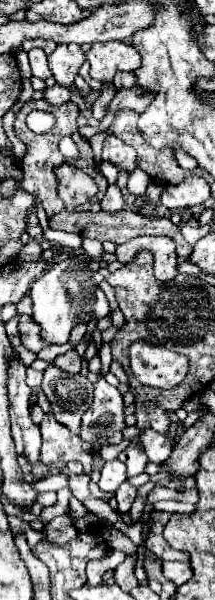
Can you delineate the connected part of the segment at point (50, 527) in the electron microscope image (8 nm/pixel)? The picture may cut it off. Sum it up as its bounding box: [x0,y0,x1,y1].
[40,515,78,545]

